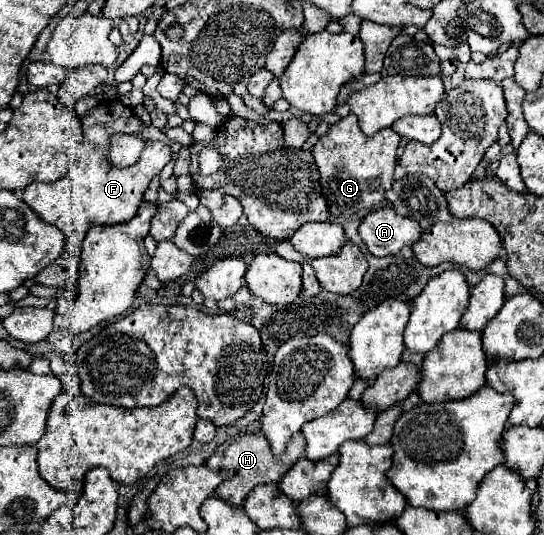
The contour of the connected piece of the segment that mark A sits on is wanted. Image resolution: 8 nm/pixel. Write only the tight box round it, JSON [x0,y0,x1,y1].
[360,208,420,256]

